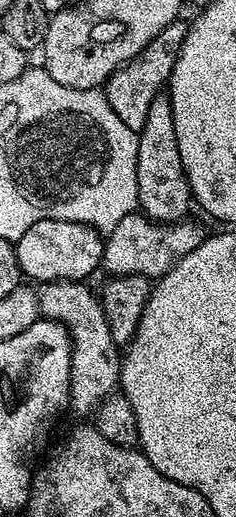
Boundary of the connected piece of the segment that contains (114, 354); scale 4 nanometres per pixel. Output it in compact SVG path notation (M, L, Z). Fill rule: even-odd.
M79 280L45 282L38 287L39 313L44 319L59 322L71 336L70 413L94 415L99 405L116 393L119 384L121 350L109 336L109 324L103 315L103 303Z

